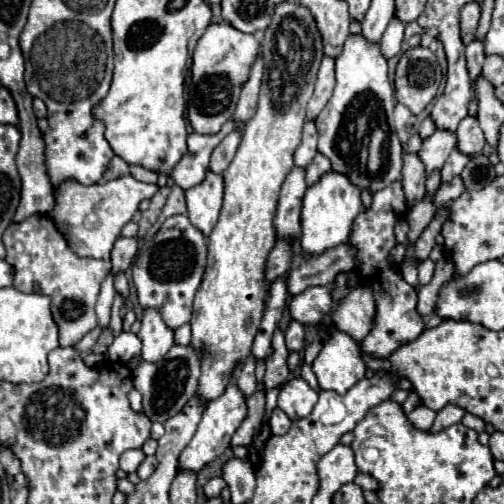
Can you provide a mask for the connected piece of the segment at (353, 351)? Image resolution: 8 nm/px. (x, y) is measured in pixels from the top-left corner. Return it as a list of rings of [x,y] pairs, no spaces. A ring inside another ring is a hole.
[[[320,323],[318,331],[320,331],[320,339],[322,339],[322,349],[312,363],[312,371],[316,373],[316,379],[318,379],[318,385],[322,391],[336,391],[336,393],[344,395],[366,375],[366,369],[368,369],[366,361],[362,359],[360,345],[348,333],[336,329],[334,323]]]

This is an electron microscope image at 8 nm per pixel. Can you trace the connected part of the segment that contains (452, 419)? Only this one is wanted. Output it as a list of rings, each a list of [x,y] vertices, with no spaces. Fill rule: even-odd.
[[[448,403],[444,409],[438,411],[438,415],[436,415],[434,425],[432,425],[430,431],[442,431],[442,429],[454,425],[454,423],[460,423],[462,417],[464,417],[464,413],[466,413],[466,411],[464,411],[462,407],[454,405],[454,403]]]

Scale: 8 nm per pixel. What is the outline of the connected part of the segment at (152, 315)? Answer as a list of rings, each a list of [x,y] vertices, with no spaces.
[[[148,307],[142,311],[142,327],[138,337],[142,339],[142,359],[160,361],[174,345],[174,329],[170,329],[160,311]]]

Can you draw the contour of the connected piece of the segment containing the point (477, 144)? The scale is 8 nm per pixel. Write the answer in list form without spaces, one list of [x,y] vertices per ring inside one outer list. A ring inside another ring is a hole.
[[[466,115],[460,121],[456,133],[458,133],[458,149],[462,149],[462,153],[466,153],[470,157],[482,153],[482,147],[486,141],[484,141],[484,133],[478,125],[478,117]]]

